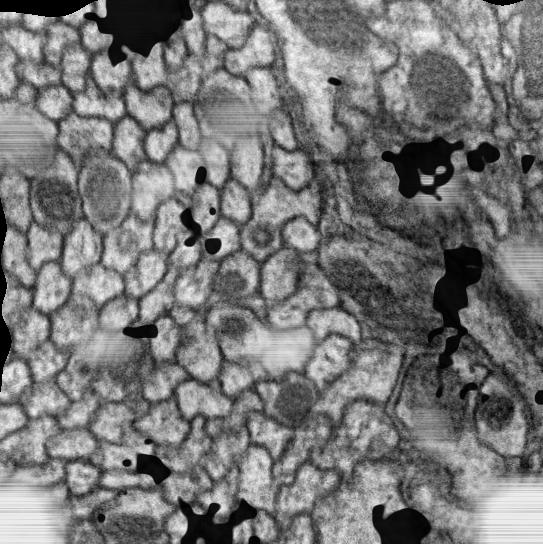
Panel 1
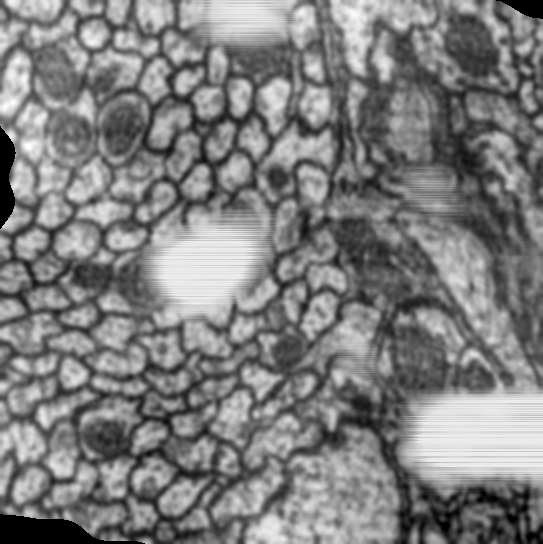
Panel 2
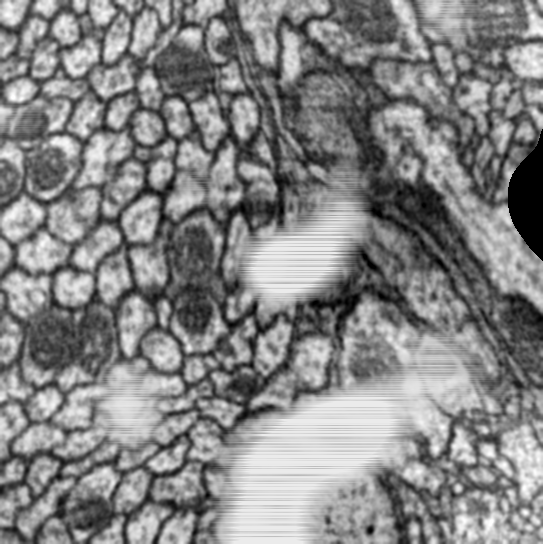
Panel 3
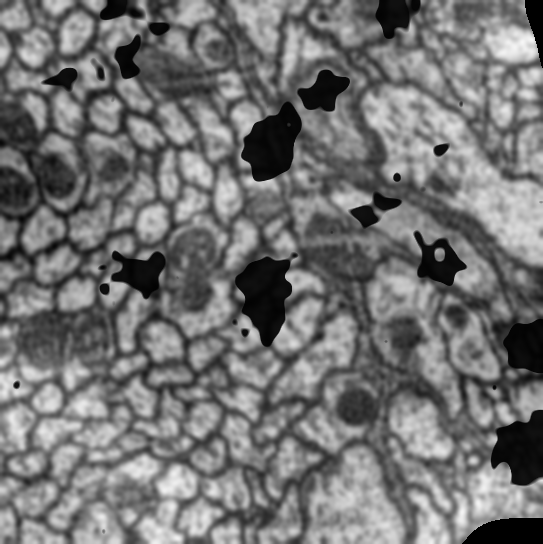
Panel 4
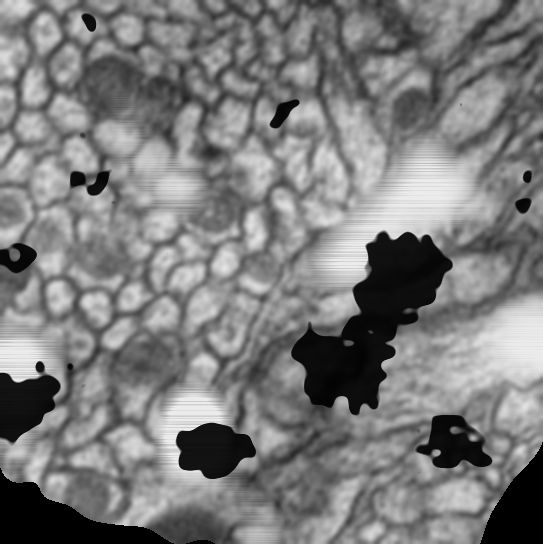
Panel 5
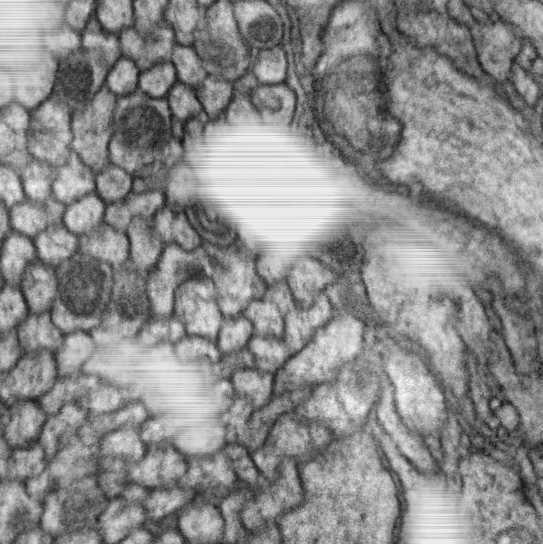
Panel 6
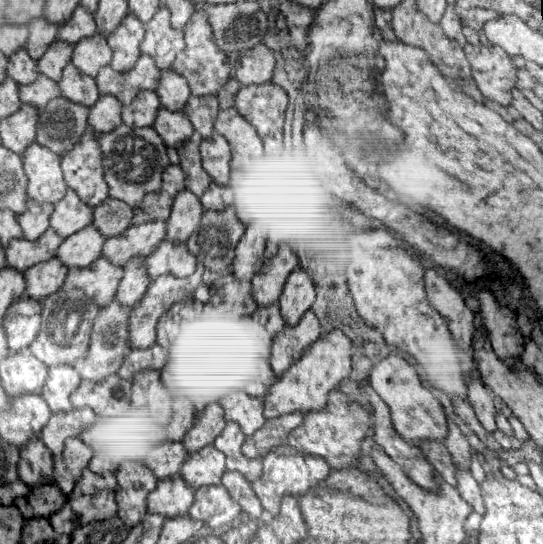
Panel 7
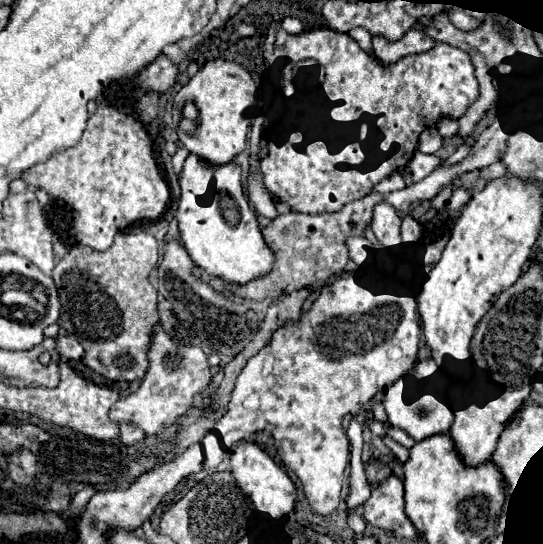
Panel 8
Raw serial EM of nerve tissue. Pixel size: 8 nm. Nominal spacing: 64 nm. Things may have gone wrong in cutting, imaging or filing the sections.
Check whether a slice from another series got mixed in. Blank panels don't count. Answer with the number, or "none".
8

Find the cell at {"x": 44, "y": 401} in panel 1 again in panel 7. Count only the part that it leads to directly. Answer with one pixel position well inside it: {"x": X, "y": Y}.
{"x": 23, "y": 372}

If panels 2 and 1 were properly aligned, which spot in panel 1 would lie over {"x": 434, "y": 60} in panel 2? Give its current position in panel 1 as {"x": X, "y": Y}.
{"x": 401, "y": 100}

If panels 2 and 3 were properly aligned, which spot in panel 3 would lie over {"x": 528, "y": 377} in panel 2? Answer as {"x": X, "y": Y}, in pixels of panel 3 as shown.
{"x": 486, "y": 357}

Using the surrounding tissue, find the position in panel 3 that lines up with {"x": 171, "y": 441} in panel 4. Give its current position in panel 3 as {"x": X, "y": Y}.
{"x": 137, "y": 453}

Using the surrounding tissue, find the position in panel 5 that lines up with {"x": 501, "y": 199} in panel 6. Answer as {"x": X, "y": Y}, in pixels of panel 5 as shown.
{"x": 474, "y": 332}

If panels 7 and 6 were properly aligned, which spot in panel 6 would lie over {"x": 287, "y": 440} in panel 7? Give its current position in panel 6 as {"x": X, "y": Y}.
{"x": 294, "y": 415}

